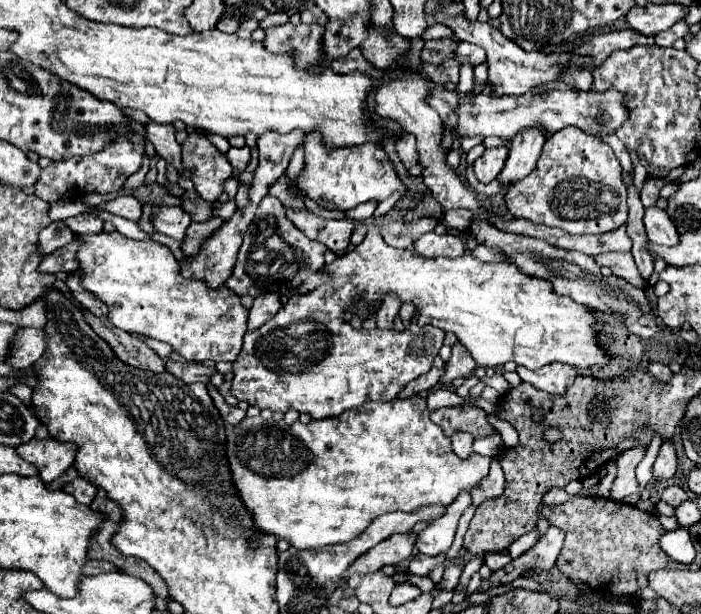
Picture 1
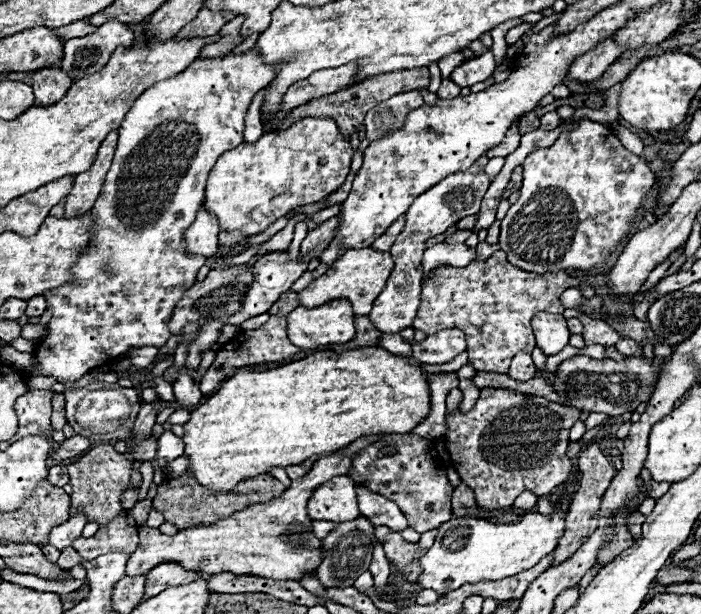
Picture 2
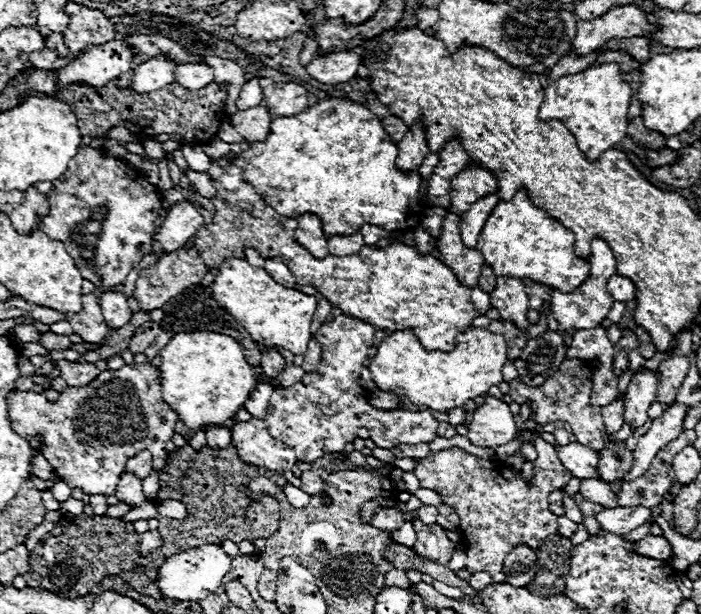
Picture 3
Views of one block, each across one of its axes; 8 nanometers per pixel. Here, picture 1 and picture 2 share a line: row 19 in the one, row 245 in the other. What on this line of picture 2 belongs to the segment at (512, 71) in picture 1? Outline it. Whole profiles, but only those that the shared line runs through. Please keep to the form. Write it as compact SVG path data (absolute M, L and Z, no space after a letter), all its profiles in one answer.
M442 242L442 244L436 244L436 246L432 246L424 252L422 268L424 268L424 276L428 276L438 266L464 268L472 260L476 260L474 250L468 248L466 244L446 244L446 242Z

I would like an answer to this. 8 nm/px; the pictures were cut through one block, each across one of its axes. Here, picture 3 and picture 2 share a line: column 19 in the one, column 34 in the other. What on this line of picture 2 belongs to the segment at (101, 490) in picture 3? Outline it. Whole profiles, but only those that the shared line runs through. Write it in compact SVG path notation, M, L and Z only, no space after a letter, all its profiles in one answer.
M36 390L26 392L14 402L14 410L18 414L18 430L12 440L20 440L30 434L46 436L50 432L50 406L52 392L50 390Z

